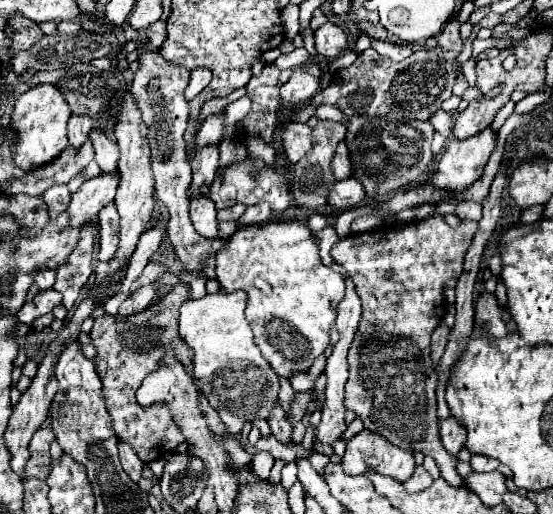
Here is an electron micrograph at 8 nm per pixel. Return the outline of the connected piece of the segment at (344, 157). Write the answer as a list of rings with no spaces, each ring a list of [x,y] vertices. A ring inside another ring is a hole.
[[[344,141],[338,143],[336,153],[332,157],[332,175],[336,181],[344,181],[350,177],[350,155]]]

